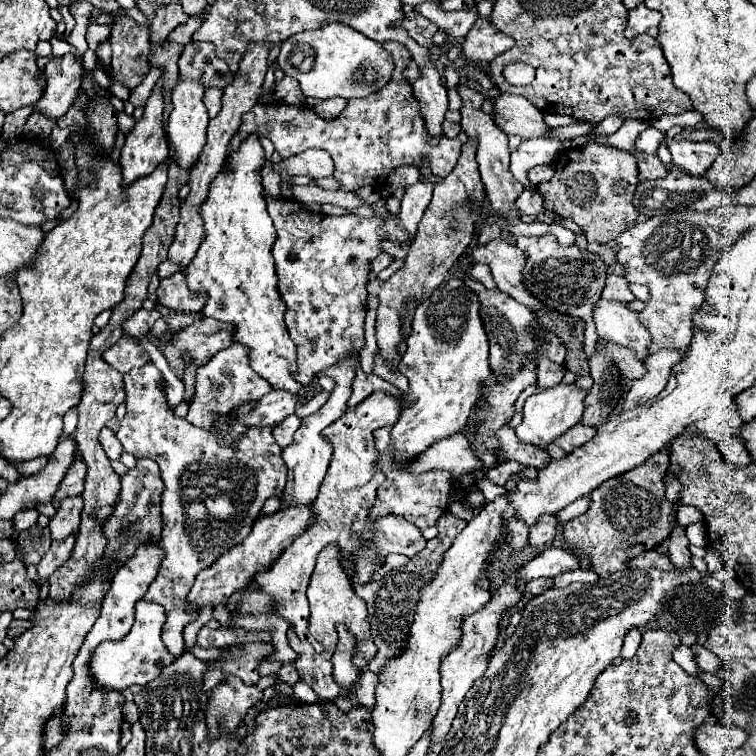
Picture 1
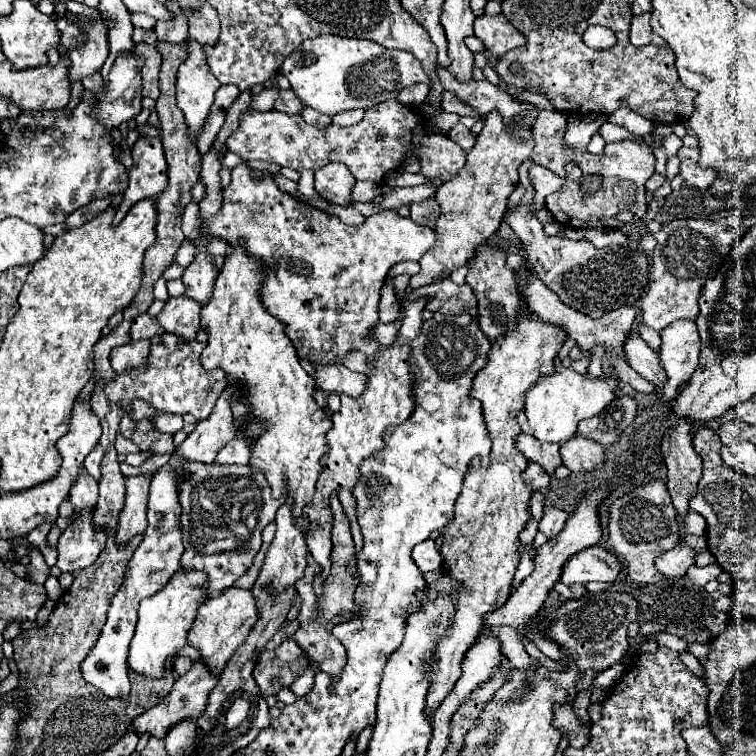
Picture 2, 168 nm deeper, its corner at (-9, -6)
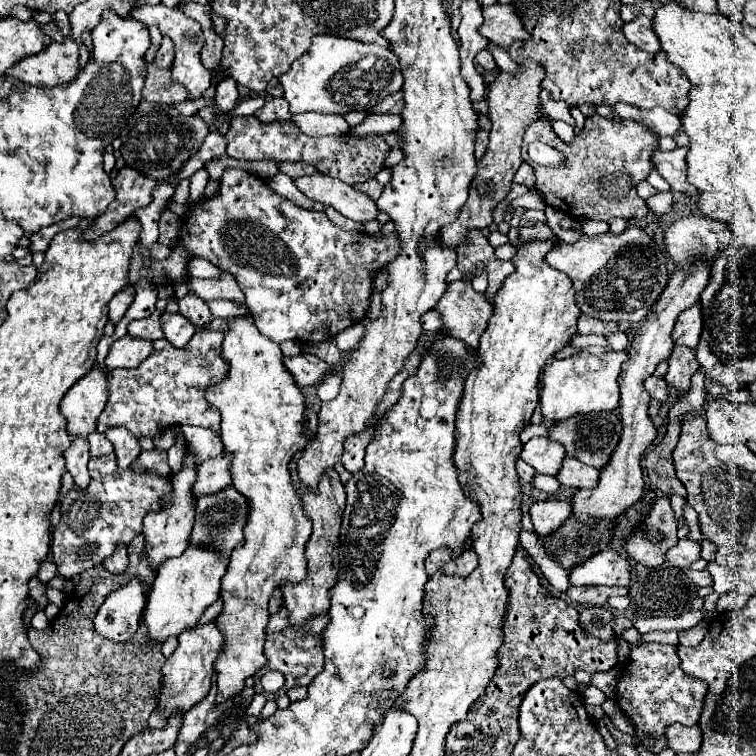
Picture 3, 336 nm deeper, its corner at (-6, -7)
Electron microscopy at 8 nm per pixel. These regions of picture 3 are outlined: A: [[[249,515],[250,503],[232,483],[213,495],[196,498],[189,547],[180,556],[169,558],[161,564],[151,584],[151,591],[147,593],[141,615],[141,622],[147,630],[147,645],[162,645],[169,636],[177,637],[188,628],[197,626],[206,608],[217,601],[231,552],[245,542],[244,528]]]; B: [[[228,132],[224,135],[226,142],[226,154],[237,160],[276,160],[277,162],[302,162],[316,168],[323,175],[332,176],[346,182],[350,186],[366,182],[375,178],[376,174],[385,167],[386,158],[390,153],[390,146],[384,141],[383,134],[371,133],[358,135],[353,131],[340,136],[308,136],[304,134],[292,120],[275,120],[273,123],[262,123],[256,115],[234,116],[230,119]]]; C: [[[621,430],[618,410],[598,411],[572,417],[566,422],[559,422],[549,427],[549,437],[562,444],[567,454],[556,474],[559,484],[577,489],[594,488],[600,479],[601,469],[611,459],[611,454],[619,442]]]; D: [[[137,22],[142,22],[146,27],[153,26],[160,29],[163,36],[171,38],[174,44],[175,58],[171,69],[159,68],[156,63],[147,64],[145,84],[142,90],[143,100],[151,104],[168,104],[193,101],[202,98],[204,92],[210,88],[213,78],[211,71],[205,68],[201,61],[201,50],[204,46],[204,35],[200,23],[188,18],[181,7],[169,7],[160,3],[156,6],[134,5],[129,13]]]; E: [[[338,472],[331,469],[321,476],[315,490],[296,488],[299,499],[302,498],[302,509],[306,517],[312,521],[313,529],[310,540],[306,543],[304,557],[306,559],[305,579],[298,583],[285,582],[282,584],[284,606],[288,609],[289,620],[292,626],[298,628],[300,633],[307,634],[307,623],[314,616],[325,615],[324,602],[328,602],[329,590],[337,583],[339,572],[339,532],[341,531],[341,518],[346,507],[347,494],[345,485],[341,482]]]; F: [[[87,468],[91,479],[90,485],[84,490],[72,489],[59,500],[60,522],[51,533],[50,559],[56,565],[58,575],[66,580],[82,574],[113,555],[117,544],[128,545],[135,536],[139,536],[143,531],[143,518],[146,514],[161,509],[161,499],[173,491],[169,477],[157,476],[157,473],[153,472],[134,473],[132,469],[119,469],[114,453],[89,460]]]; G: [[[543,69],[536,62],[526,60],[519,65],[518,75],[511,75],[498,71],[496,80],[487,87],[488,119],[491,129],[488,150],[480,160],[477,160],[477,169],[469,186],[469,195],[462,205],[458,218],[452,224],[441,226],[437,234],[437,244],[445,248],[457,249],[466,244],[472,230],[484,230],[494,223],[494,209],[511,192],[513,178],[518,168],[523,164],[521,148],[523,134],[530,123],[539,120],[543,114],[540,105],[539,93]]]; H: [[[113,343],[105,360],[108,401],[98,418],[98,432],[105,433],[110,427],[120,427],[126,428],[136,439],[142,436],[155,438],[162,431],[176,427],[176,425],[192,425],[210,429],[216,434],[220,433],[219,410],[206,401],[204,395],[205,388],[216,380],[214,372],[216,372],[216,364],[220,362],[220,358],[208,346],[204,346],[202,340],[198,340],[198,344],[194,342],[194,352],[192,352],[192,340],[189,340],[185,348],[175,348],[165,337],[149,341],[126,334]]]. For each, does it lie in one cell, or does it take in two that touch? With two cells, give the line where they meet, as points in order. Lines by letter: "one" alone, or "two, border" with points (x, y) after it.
A: two, border (189, 546), (211, 548), (222, 559), (227, 561)
B: one
C: two, border (566, 455), (571, 455), (583, 463), (600, 469)
D: two, border (171, 69), (170, 76), (186, 90), (187, 99)
E: one
F: one
G: one
H: two, border (153, 341), (152, 349), (137, 366), (106, 370)

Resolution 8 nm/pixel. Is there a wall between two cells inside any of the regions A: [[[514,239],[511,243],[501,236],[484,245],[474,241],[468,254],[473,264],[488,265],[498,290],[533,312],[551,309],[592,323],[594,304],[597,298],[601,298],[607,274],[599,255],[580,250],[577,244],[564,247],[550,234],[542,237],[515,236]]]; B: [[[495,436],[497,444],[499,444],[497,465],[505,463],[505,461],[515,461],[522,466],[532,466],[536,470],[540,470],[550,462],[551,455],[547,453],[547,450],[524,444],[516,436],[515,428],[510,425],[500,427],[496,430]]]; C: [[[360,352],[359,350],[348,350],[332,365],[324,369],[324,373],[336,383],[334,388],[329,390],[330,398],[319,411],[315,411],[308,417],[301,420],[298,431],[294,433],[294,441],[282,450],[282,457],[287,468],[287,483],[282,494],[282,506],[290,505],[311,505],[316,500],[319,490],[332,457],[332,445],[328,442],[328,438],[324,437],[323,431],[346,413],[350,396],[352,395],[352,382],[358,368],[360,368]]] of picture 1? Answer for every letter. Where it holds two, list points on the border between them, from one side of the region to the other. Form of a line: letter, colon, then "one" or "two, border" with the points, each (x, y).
A: two, border (514, 241), (524, 257), (523, 268), (520, 273), (521, 283), (544, 308)
B: one
C: one

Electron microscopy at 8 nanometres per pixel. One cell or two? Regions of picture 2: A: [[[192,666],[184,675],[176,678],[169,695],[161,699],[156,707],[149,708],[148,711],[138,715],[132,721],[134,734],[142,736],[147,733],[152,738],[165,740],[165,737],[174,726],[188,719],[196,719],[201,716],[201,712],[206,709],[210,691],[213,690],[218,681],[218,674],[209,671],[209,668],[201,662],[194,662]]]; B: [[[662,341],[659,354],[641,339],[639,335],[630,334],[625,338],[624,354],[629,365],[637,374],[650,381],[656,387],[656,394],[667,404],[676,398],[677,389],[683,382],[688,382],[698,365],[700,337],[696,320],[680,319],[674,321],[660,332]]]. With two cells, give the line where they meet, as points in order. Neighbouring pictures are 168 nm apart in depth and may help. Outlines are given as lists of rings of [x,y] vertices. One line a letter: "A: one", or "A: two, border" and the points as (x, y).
A: one
B: two, border (659, 354), (660, 365), (667, 379), (663, 386), (656, 388)

